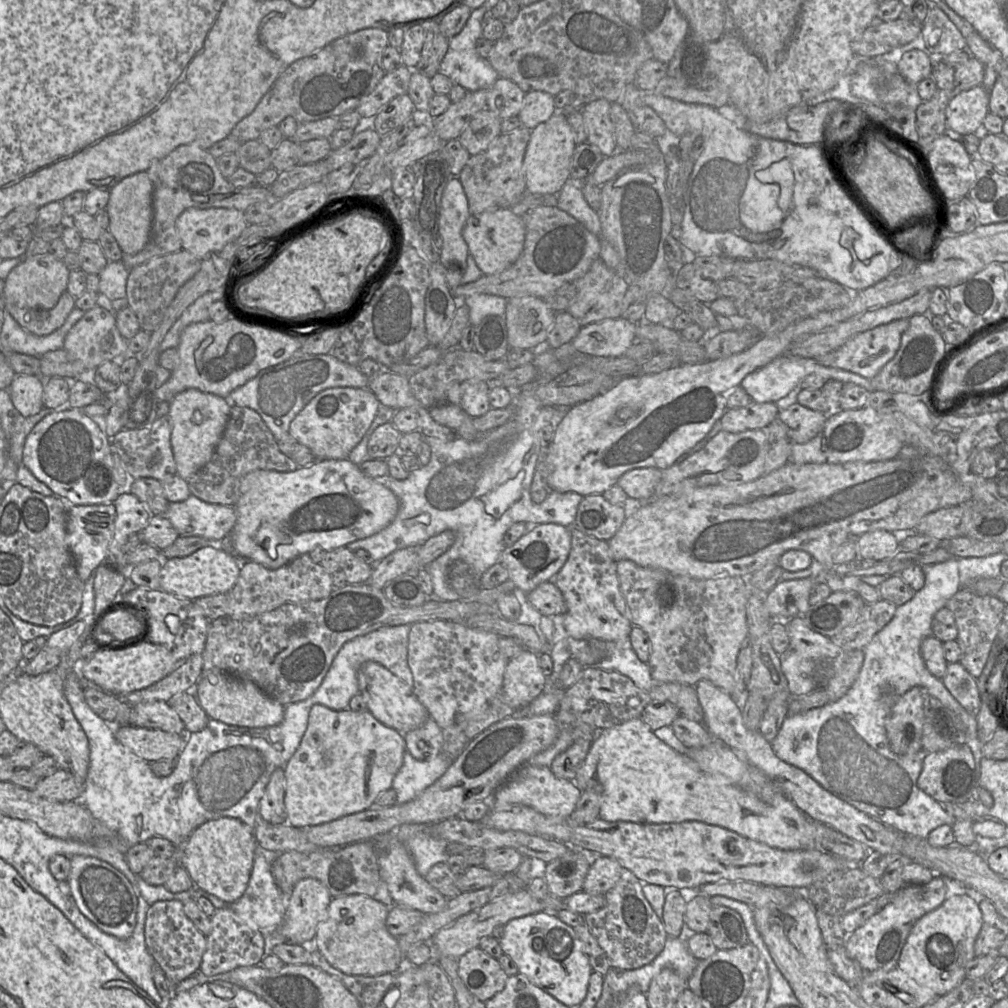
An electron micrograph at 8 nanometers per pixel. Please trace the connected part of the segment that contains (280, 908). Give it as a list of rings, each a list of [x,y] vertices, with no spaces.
[[[256,843],[253,867],[244,894],[235,902],[220,905],[221,908],[230,908],[235,911],[252,929],[277,929],[283,922],[286,912],[286,896],[275,883],[271,872],[271,862],[275,857],[264,854],[264,850]]]

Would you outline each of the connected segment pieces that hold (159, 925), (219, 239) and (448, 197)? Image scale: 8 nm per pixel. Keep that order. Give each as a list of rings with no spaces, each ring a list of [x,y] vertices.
[[[174,899],[151,904],[146,914],[144,935],[149,953],[163,969],[172,986],[175,987],[200,970],[207,946],[207,936],[186,916],[183,901]]]
[[[188,208],[176,220],[176,230],[182,249],[203,259],[221,250],[226,244],[240,236],[248,226],[243,211],[234,208]]]
[[[454,177],[443,191],[439,215],[439,234],[443,239],[440,262],[452,292],[461,285],[461,279],[467,269],[467,257],[470,253],[463,238],[463,229],[470,215],[463,186],[460,180]]]

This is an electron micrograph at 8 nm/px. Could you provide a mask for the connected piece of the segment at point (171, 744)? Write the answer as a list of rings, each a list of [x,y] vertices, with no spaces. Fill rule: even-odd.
[[[129,724],[115,726],[114,735],[119,743],[148,763],[176,760],[186,740],[186,734],[174,734]]]

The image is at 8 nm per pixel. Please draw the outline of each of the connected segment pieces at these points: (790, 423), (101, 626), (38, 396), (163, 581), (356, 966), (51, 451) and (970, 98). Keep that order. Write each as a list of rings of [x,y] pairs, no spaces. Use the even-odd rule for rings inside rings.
[[[798,403],[779,411],[778,419],[787,427],[793,443],[803,444],[817,436],[825,426],[828,414],[814,411]]]
[[[118,610],[115,612],[112,612],[110,614],[102,616],[97,623],[94,626],[94,633],[97,633],[98,631],[104,631],[108,634],[110,634],[113,637],[113,640],[108,641],[114,641],[114,640],[126,640],[135,637],[137,634],[139,634],[142,630],[142,624],[141,622],[130,612]]]
[[[16,375],[9,391],[14,407],[25,417],[36,415],[44,407],[44,378],[40,375]]]
[[[212,546],[203,547],[187,557],[164,560],[160,571],[160,589],[168,594],[191,601],[201,597],[228,593],[235,585],[239,577],[240,569],[245,561],[249,560],[239,559]]]
[[[367,895],[334,897],[328,907],[328,918],[318,925],[311,946],[317,949],[332,967],[347,975],[379,976],[398,972],[404,967],[405,956],[399,948],[398,938],[393,937],[386,928],[388,910],[384,904]]]
[[[67,405],[61,410],[53,411],[38,422],[25,440],[22,464],[61,499],[66,499],[69,506],[113,504],[121,495],[116,482],[112,439],[82,409],[70,408]]]
[[[982,85],[955,93],[946,107],[947,128],[960,135],[980,132],[989,112],[989,92]]]

